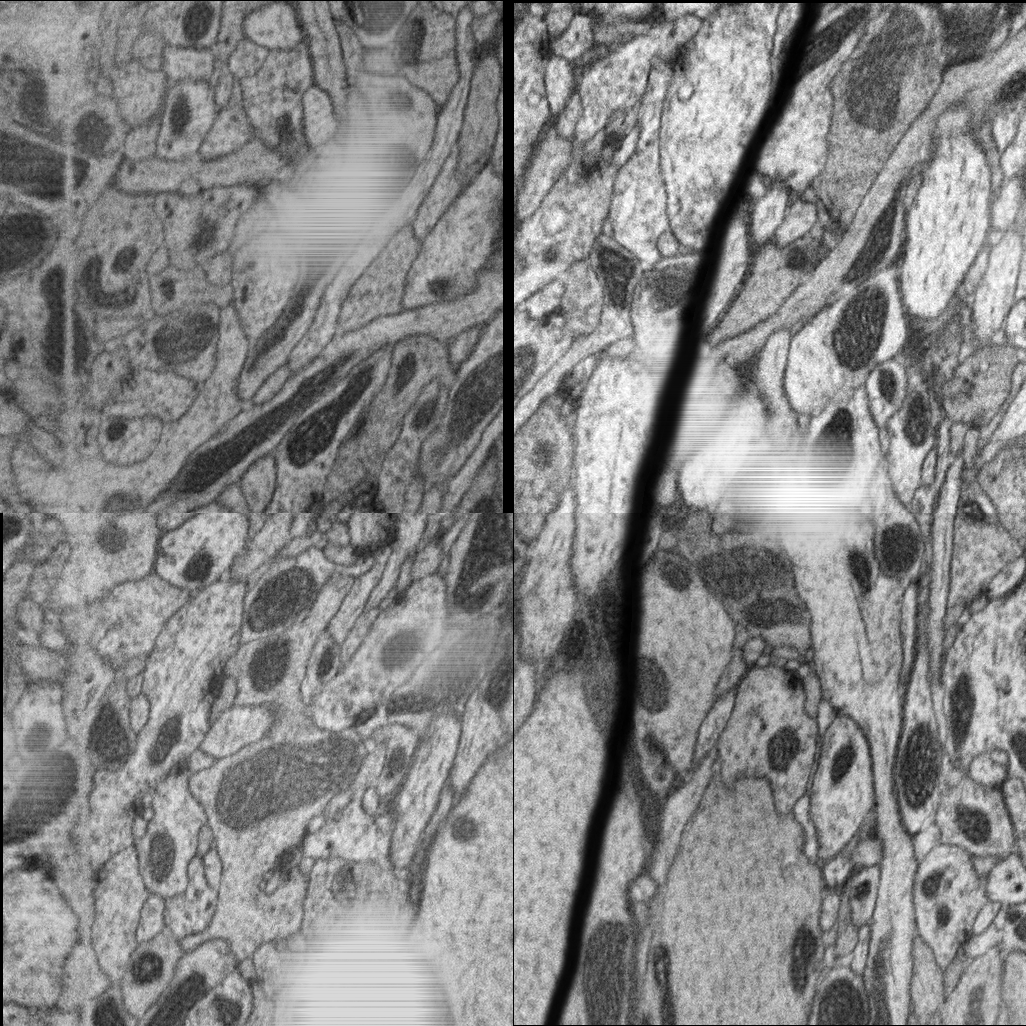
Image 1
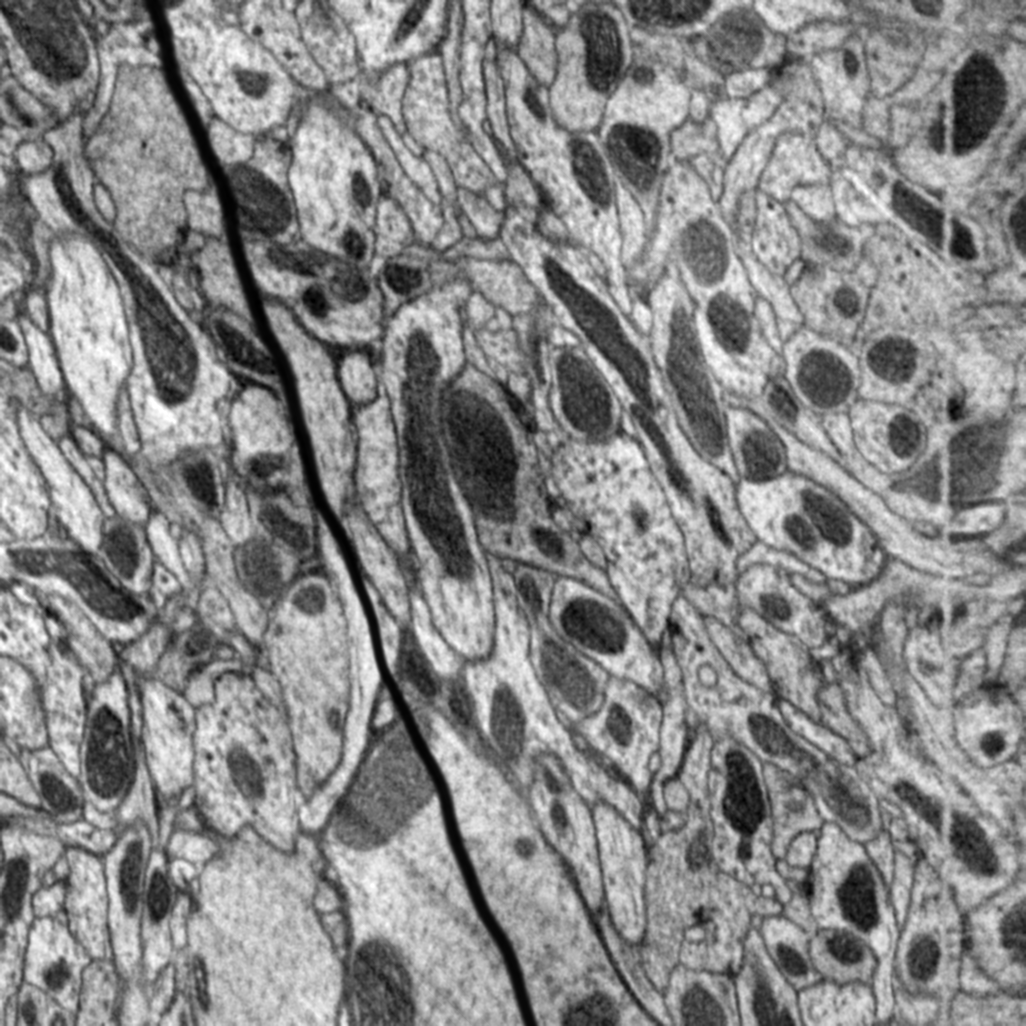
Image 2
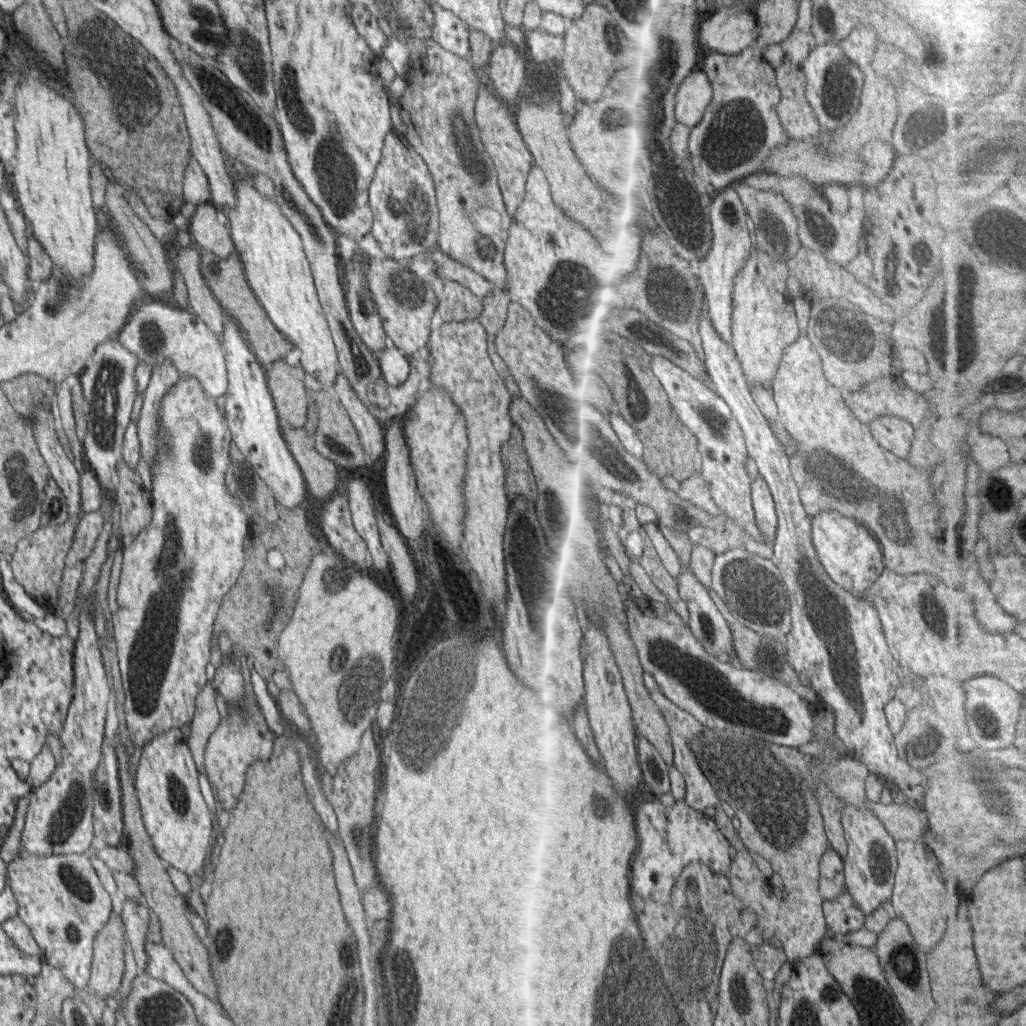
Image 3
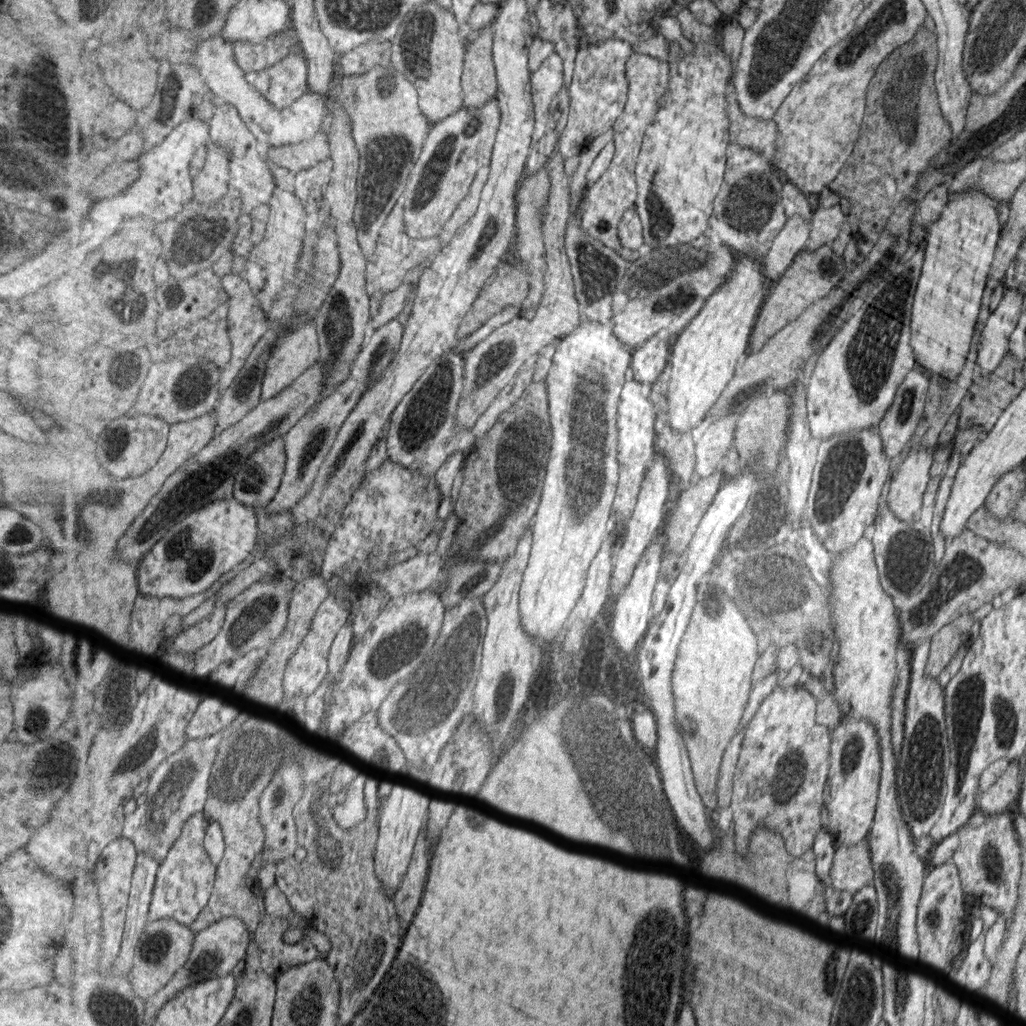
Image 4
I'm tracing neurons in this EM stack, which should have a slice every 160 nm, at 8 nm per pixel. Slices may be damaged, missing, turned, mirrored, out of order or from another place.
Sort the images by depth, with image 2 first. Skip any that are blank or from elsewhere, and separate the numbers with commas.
2, 4, 1, 3

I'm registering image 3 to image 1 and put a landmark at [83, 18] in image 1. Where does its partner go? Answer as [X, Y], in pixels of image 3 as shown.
[936, 8]

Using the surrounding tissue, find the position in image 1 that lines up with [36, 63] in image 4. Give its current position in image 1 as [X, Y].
[29, 60]

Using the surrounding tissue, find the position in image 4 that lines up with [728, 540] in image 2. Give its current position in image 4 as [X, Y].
[283, 554]

